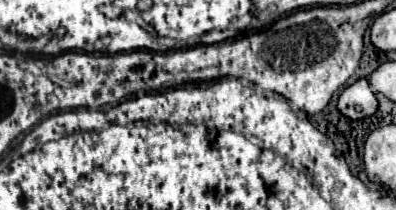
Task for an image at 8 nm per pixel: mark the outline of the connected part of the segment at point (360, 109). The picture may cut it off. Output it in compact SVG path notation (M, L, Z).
M358 79L354 85L346 87L338 99L338 109L348 119L370 117L378 107L378 101L370 89L368 79Z

